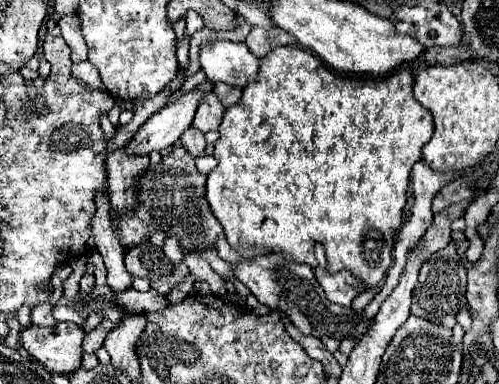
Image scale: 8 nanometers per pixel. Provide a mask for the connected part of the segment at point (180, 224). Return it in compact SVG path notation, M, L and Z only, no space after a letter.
M175 147L167 157L161 159L159 165L149 165L137 185L137 209L117 211L121 245L127 249L135 247L143 241L149 241L153 231L161 231L165 237L175 237L181 245L181 251L185 253L215 247L217 237L225 233L205 199L205 181L207 175L197 171L195 159L183 147Z

